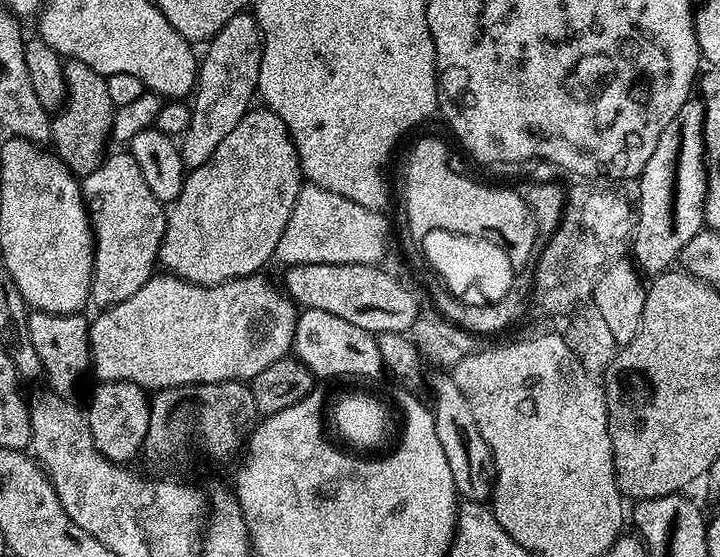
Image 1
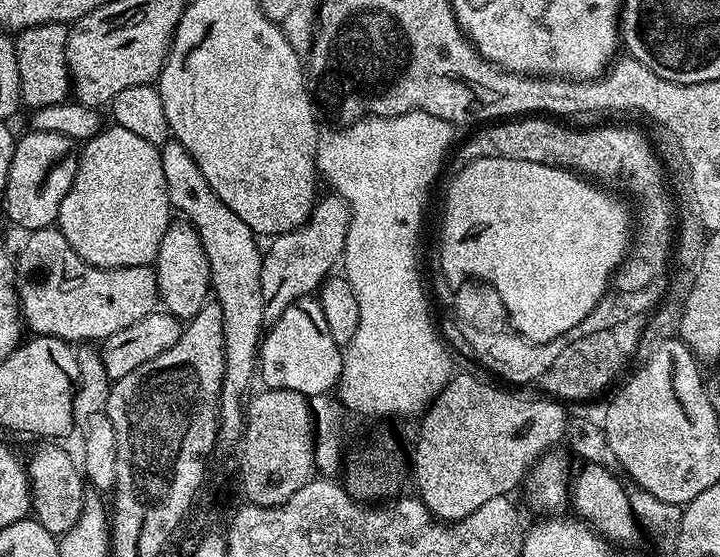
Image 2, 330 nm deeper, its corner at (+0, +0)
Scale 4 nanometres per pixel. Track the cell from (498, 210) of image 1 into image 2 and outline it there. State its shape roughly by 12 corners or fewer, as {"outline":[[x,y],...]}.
{"outline":[[469,160],[439,271],[530,343],[613,283],[634,216],[607,187]]}

